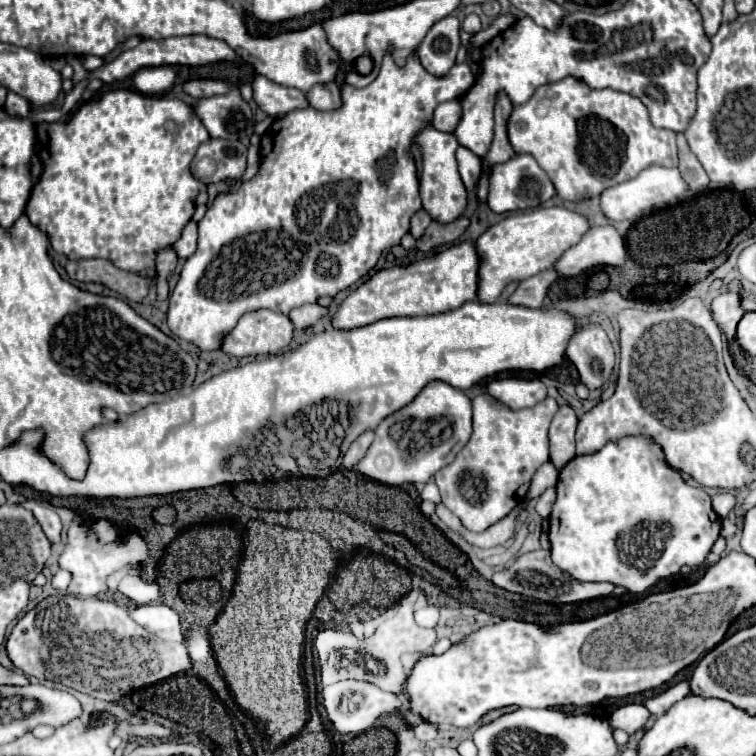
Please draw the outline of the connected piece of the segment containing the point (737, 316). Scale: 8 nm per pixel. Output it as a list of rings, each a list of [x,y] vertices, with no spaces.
[[[721,292],[711,300],[711,312],[713,312],[713,320],[719,324],[719,328],[723,330],[723,334],[727,336],[729,342],[735,340],[735,330],[737,330],[737,322],[743,318],[745,310],[741,308],[741,296],[733,294],[733,292]]]

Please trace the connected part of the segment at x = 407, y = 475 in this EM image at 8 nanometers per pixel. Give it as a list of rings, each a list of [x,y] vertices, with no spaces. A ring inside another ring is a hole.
[[[429,382],[413,402],[389,414],[377,428],[375,440],[367,454],[353,466],[371,480],[389,486],[427,482],[437,470],[447,466],[457,450],[465,446],[471,436],[471,400],[469,396],[449,386],[447,382]]]

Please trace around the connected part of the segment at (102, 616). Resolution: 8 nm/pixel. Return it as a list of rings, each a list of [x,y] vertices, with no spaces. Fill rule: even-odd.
[[[49,596],[17,622],[7,654],[27,676],[61,682],[99,700],[119,700],[131,690],[157,684],[175,674],[191,672],[191,658],[183,644],[163,642],[143,630],[115,602],[77,596]]]

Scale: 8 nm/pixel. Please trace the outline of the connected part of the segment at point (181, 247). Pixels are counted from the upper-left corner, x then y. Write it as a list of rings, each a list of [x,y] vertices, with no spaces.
[[[189,222],[181,234],[181,238],[173,244],[173,250],[179,258],[189,258],[197,250],[197,222]]]

